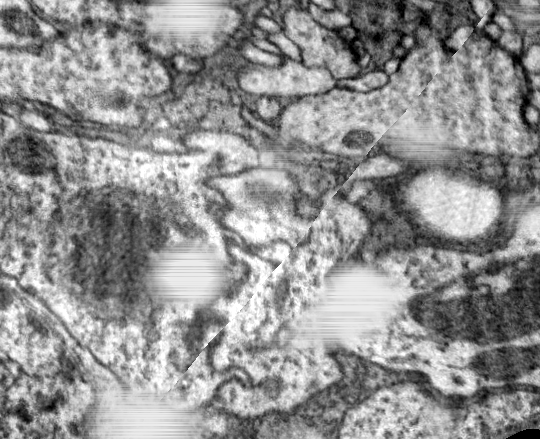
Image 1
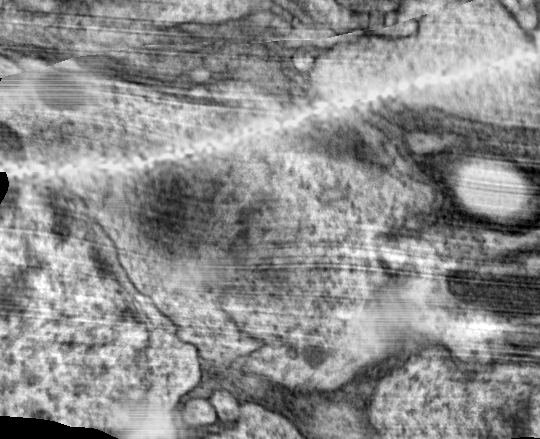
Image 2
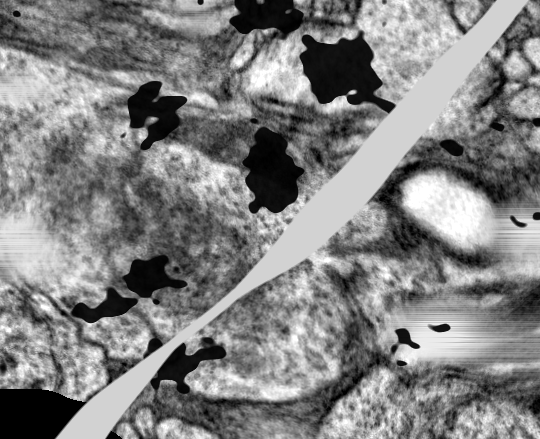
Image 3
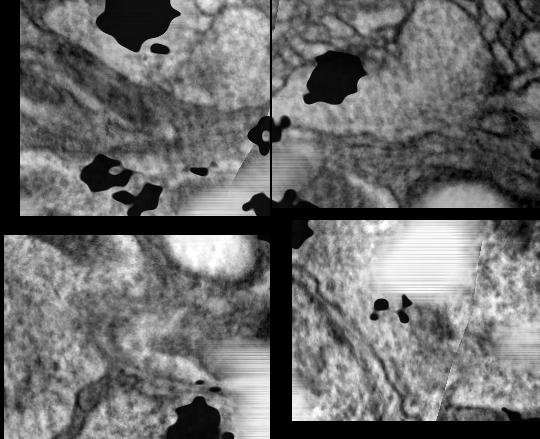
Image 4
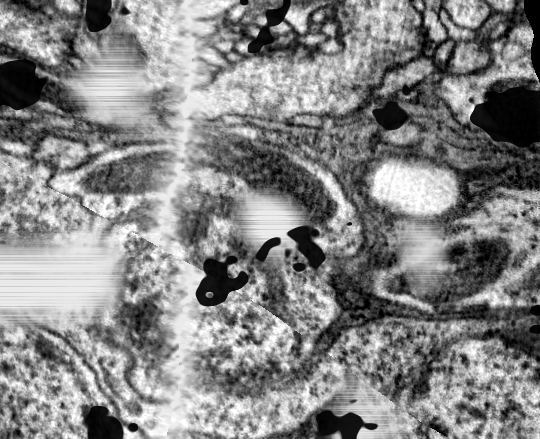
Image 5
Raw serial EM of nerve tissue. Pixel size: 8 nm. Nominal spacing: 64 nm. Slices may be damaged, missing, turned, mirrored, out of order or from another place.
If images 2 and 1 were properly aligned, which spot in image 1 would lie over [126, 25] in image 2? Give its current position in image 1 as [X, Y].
[112, 65]

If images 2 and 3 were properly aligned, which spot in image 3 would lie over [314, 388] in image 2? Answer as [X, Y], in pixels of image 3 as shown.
[245, 397]

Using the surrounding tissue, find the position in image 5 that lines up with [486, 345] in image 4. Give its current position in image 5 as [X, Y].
[205, 370]

